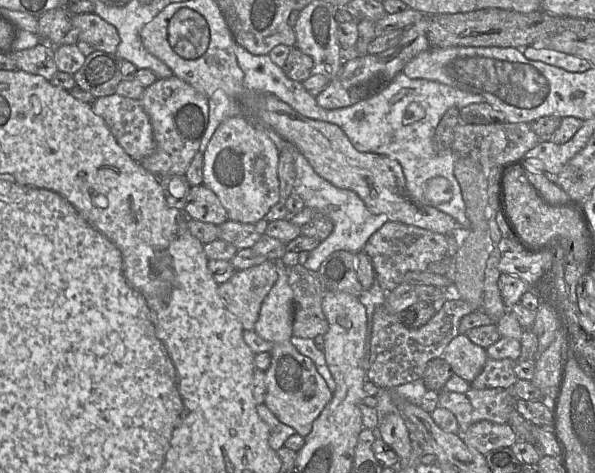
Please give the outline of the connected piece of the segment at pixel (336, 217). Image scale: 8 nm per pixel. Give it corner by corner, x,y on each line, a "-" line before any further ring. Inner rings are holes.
255,114
249,118
249,121
261,129
274,142
279,152
287,151
292,154
296,171
294,191
303,199
305,206
317,209
329,217
334,224
332,233
310,251
308,260
303,264
304,267
310,271
318,272
323,261
333,252
345,250
357,254
363,251
371,235
388,221
387,216
373,214
355,192
338,188
319,176
295,145
285,141
276,131
261,122

